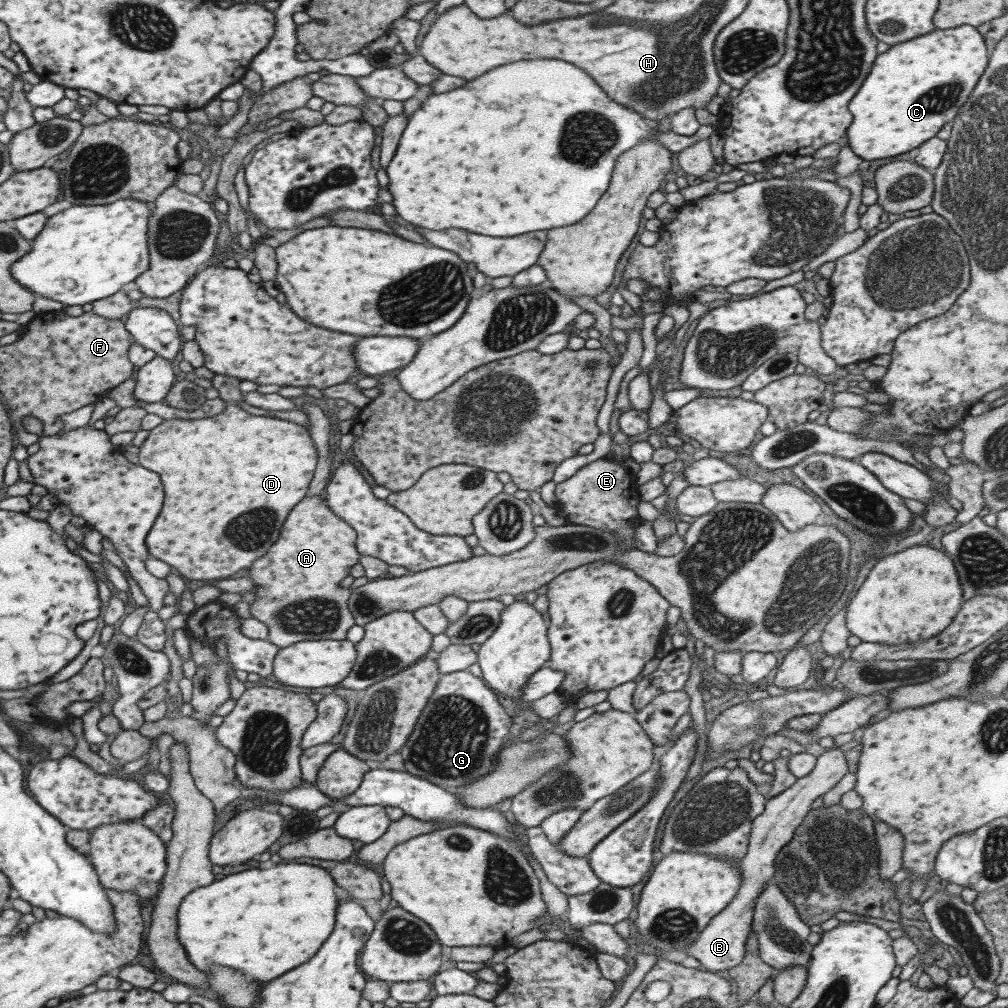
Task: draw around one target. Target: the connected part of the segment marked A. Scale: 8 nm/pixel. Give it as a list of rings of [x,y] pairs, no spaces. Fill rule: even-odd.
[[[315,495],[305,496],[291,509],[280,532],[267,553],[247,567],[248,577],[257,585],[253,593],[257,598],[249,605],[251,618],[265,624],[267,640],[279,649],[302,640],[345,639],[347,630],[355,625],[346,605],[351,588],[339,587],[337,583],[349,574],[353,564],[359,562],[355,531],[331,512],[331,509],[327,509],[326,500],[320,500],[319,495]]]

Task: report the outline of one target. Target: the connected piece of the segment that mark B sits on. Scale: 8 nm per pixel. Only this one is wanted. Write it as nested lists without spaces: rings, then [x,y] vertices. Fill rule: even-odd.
[[[832,747],[816,755],[816,764],[809,774],[795,779],[794,783],[781,793],[765,799],[763,812],[752,820],[747,850],[740,861],[741,881],[736,895],[721,912],[711,918],[699,936],[681,951],[687,956],[693,956],[711,973],[727,970],[741,963],[745,941],[750,932],[753,903],[758,892],[773,876],[775,855],[791,840],[794,830],[808,813],[811,802],[833,788],[847,772],[842,750]]]

